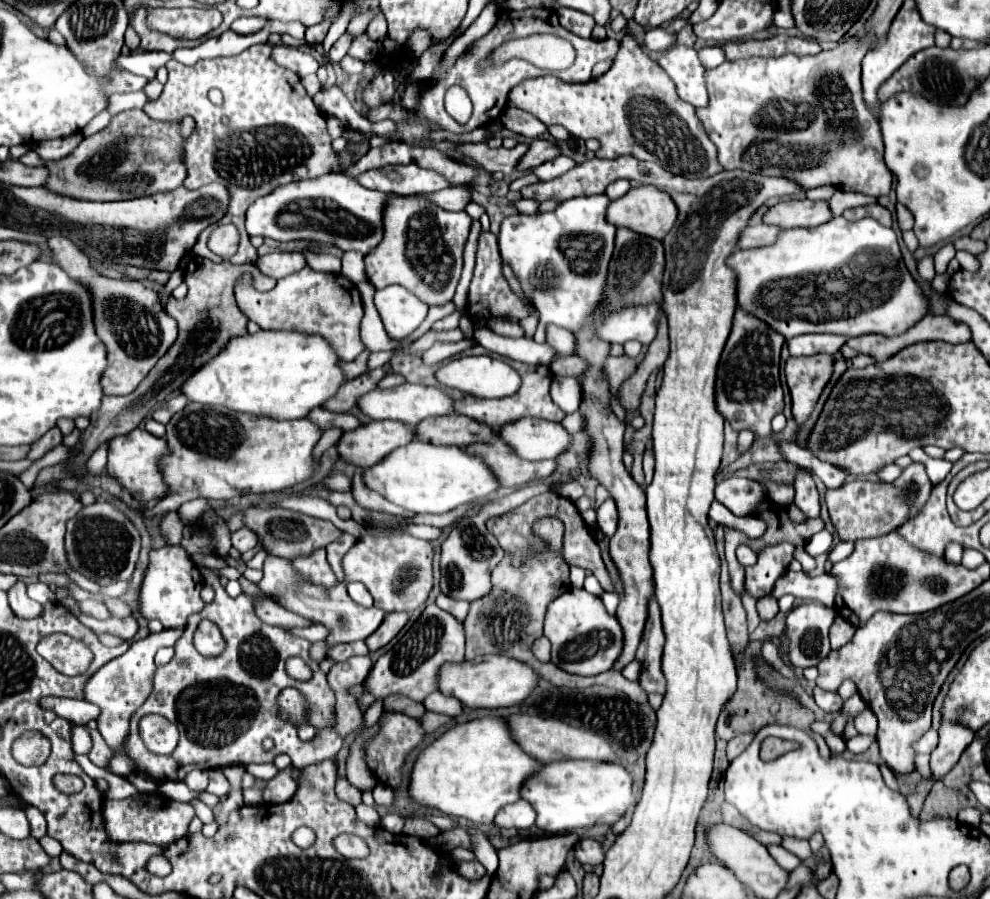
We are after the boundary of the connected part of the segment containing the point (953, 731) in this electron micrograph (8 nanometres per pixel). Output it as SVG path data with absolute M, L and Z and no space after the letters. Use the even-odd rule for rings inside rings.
M942 721L938 733L940 733L940 743L930 757L930 767L936 779L946 775L956 765L962 751L974 739L974 731L970 727L960 727L960 723L956 721Z

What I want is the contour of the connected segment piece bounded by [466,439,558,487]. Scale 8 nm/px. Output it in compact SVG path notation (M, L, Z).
M494 439L492 443L476 443L472 447L466 447L468 453L482 457L488 467L496 473L500 483L504 487L522 487L536 479L546 479L556 471L558 461L546 459L546 461L526 461L520 459L508 443L502 443L500 439Z

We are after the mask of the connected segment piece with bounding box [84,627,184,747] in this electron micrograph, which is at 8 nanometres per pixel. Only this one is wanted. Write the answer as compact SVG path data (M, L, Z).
M184 627L178 629L164 629L162 633L152 633L140 641L134 641L130 645L130 649L112 659L110 663L106 663L104 667L100 667L84 685L84 699L98 705L102 709L100 719L98 719L98 731L102 733L104 741L110 747L118 747L124 737L128 735L128 723L130 723L130 715L146 701L146 697L152 691L152 675L154 675L154 655L160 647L172 647L178 639L180 633L184 633Z

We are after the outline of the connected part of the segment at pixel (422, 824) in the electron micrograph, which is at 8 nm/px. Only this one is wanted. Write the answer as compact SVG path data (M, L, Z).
M406 818L403 833L422 839L430 839L438 835L440 829L434 827L432 823L428 823L428 821L422 821L421 818Z

